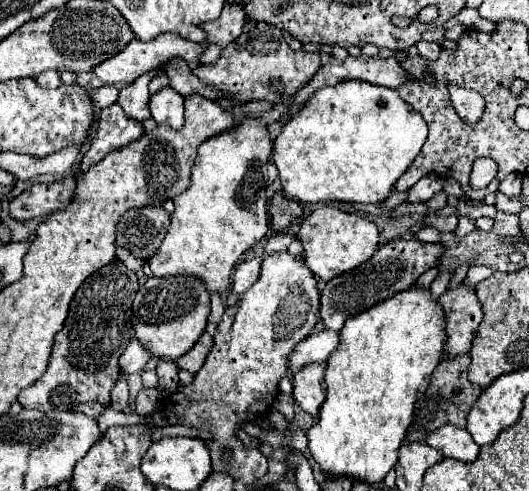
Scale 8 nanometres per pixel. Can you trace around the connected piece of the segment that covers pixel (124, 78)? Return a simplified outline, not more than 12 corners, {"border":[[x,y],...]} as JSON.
{"border":[[172,35],[134,39],[94,73],[108,85],[130,85],[140,75],[186,57]]}

